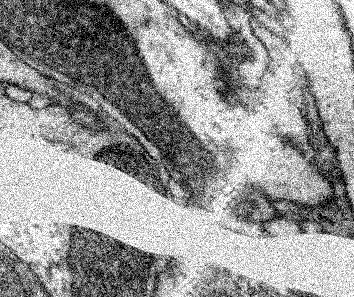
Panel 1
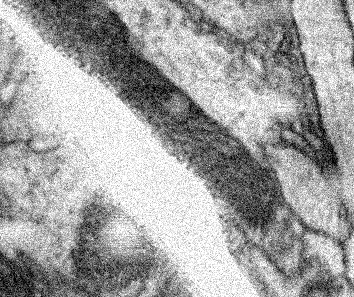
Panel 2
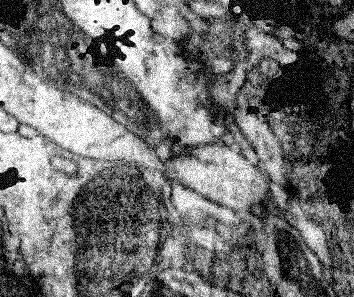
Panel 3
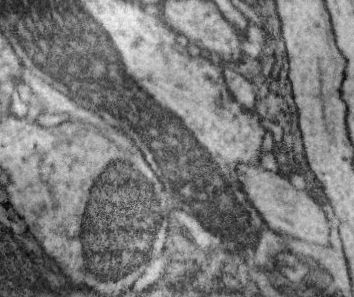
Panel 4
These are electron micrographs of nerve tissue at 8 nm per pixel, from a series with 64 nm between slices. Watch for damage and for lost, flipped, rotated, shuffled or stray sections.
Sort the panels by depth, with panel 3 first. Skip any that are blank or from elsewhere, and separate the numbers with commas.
3, 1, 4, 2

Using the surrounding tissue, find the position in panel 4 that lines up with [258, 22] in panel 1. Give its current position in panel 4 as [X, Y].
[256, 32]

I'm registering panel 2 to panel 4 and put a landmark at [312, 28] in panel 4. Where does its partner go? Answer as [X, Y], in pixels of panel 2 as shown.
[321, 4]

